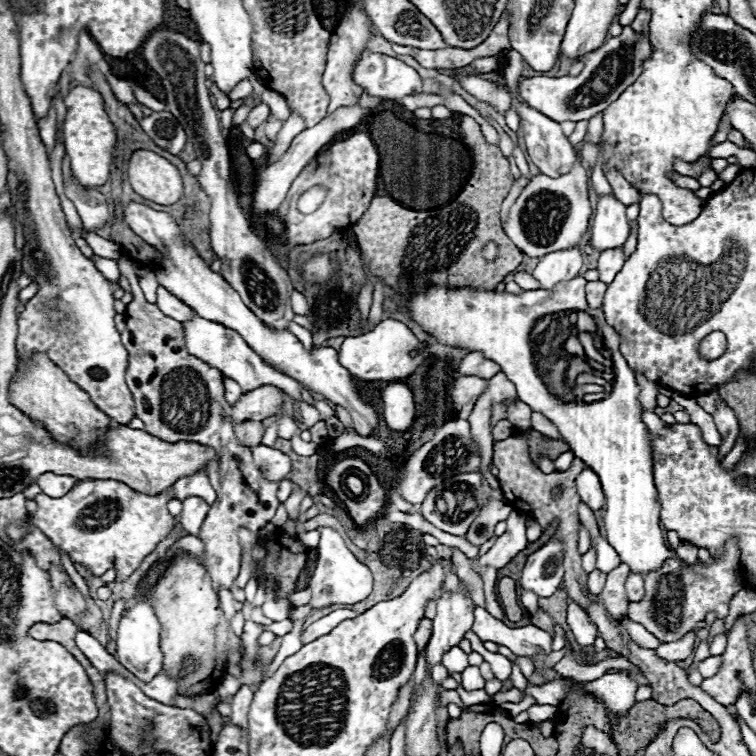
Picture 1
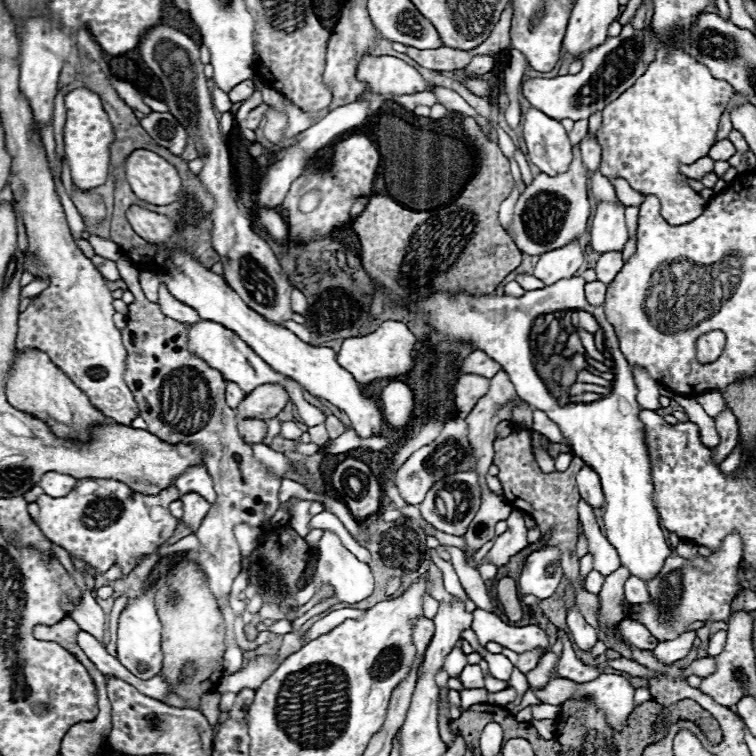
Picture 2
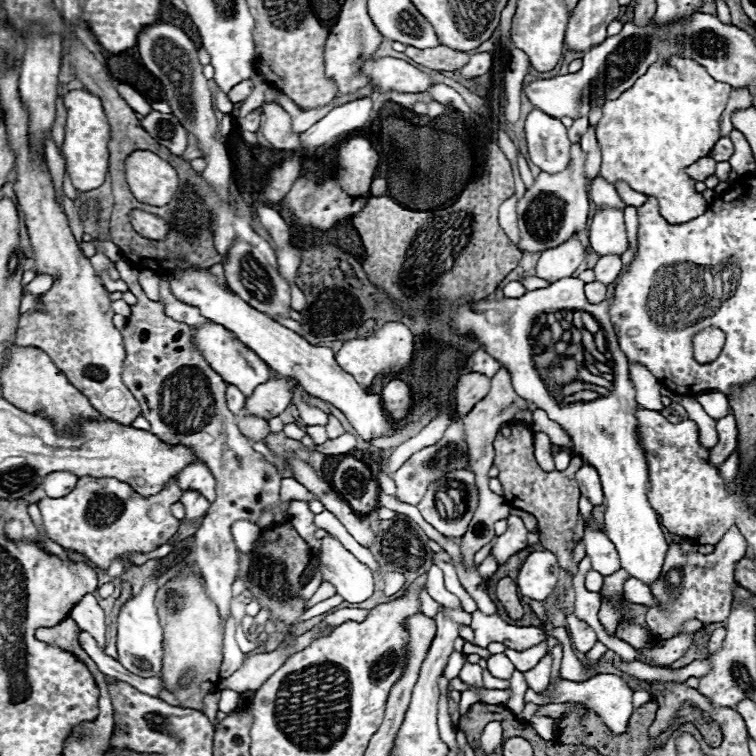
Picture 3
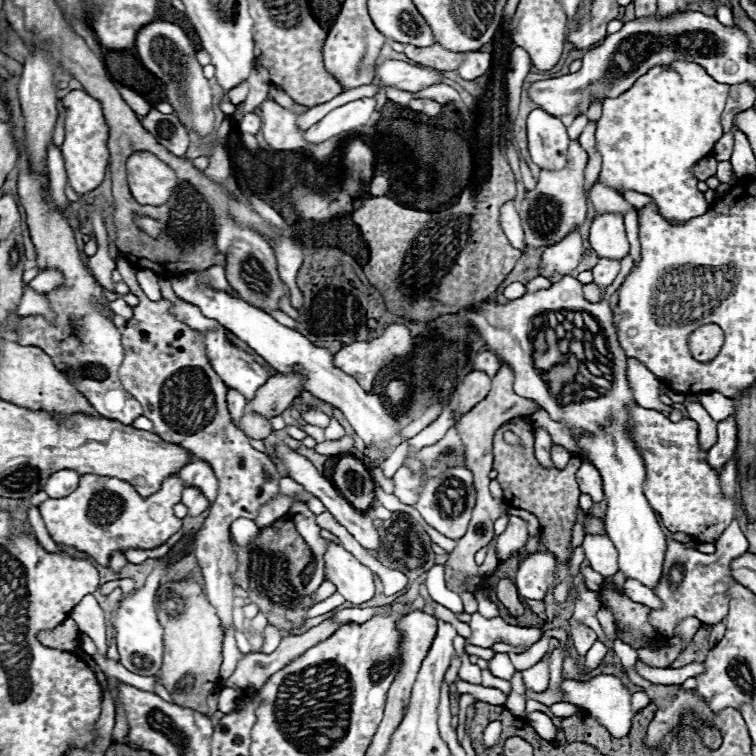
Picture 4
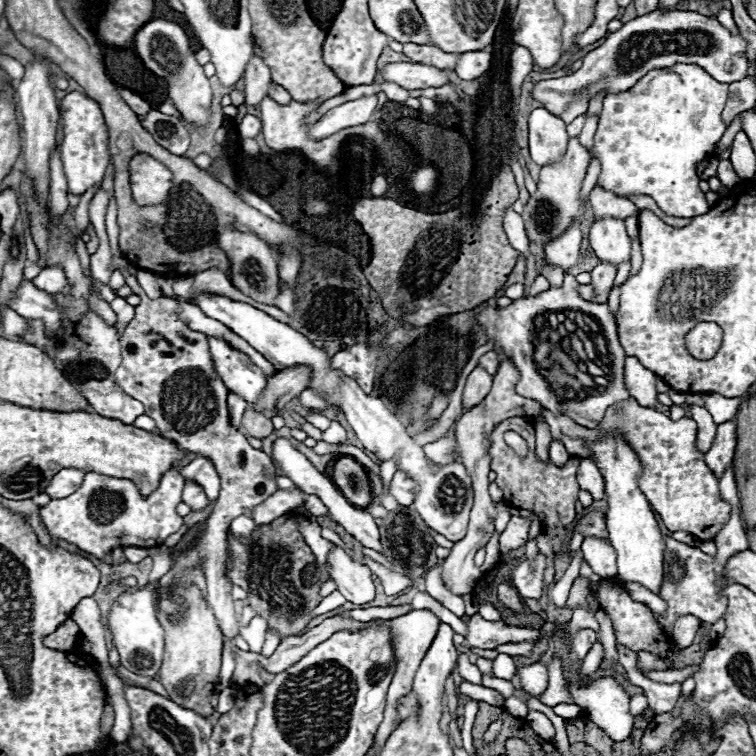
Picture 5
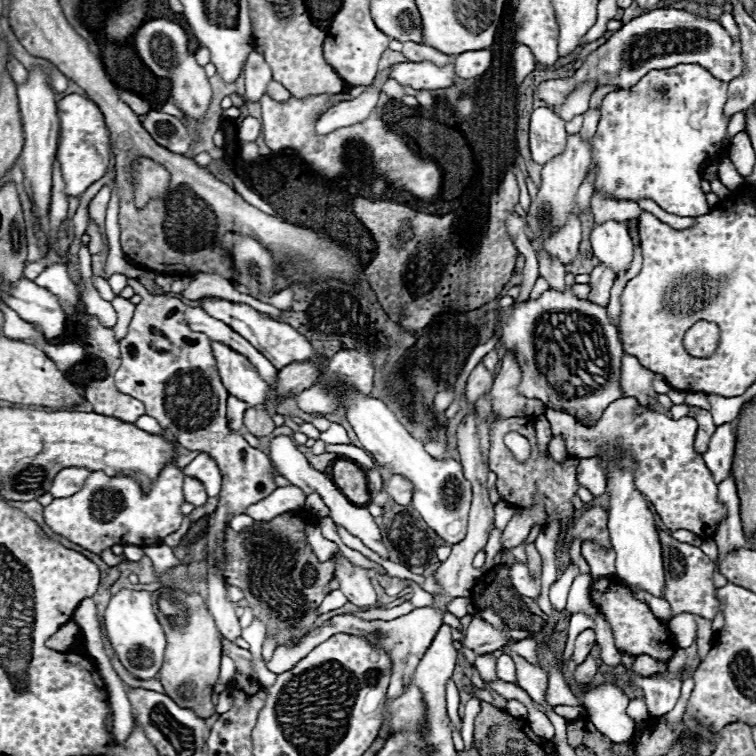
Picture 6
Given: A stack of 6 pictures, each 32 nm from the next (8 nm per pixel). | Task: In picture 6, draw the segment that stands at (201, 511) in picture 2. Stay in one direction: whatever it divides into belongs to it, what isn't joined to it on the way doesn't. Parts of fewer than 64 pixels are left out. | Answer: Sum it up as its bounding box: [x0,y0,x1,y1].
[184,476,208,508]

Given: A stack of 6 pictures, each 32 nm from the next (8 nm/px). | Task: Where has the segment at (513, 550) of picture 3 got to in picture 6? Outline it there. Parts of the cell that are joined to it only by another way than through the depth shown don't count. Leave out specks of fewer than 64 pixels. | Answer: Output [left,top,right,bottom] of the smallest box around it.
[502,508,546,552]

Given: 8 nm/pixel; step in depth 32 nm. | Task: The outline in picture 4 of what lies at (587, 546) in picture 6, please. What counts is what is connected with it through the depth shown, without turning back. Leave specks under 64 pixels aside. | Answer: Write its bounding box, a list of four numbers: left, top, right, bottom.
[582,534,618,578]

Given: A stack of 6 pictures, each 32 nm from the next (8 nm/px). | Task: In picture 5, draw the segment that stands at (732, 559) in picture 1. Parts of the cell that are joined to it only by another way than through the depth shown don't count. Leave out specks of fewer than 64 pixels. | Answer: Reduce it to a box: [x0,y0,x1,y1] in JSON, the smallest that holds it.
[656,466,748,636]

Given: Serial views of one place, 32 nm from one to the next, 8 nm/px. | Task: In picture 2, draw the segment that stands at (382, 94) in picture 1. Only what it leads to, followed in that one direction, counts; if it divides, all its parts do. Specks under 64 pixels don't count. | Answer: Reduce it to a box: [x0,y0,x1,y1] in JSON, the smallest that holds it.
[356,54,426,98]

